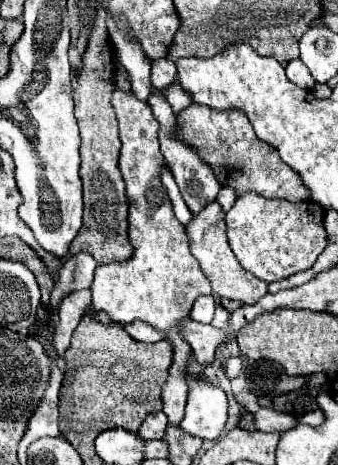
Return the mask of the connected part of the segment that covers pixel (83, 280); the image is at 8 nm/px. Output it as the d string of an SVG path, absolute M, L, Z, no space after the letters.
M77 254L69 256L63 262L63 268L59 270L59 276L55 278L55 288L53 288L53 298L49 304L52 315L58 314L59 302L75 292L75 290L85 290L93 282L93 272L97 268L97 262L89 254Z

